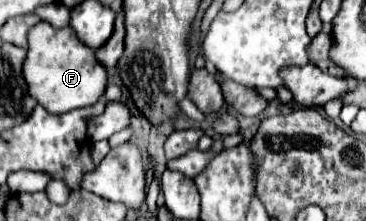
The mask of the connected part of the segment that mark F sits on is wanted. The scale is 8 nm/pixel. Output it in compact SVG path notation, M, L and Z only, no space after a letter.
M40 21L28 35L30 47L22 71L36 101L52 113L68 113L78 107L94 105L106 89L106 67L96 59L96 51L82 43L72 27L54 29L50 23Z

